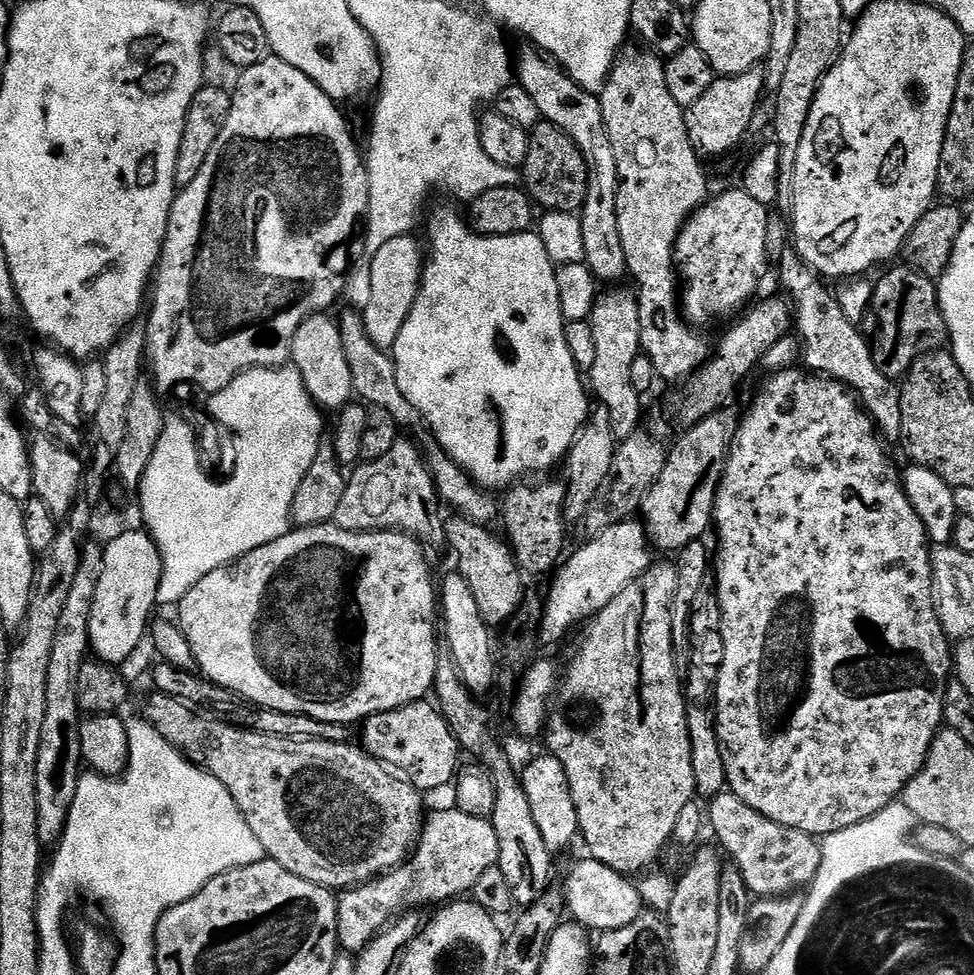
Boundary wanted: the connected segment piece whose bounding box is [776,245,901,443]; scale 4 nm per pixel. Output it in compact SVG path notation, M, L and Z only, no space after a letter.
M788 245L782 252L782 258L776 265L776 271L780 276L780 282L793 310L794 328L802 343L802 360L806 362L805 367L816 374L821 374L827 379L839 381L846 388L857 394L861 407L868 413L873 421L879 435L887 442L899 443L901 441L901 396L899 385L888 380L877 366L874 365L871 345L862 336L862 331L856 324L850 322L842 310L837 297L824 286L825 281L820 274L813 271L811 267L797 254L793 245Z

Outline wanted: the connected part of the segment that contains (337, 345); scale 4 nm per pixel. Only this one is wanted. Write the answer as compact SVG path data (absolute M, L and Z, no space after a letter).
M317 314L306 318L294 334L291 363L301 372L302 382L314 404L321 409L339 410L353 399L350 362L346 362L346 350L342 350L339 323L331 315Z

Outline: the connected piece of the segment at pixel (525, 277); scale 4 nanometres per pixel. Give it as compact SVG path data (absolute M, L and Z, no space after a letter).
M436 208L432 213L429 211L428 216L428 244L432 249L427 249L426 263L422 268L422 275L420 277L420 293L414 302L414 306L410 310L410 314L406 318L404 325L396 332L396 345L390 349L390 355L396 361L396 373L398 374L398 386L402 386L402 394L406 394L406 402L410 402L410 406L414 406L417 413L425 420L426 423L432 427L435 443L439 444L441 448L447 452L448 456L454 463L460 465L481 488L485 490L499 490L507 489L509 486L517 483L518 478L527 477L529 474L544 474L552 468L556 463L563 461L568 455L568 451L572 449L572 444L576 440L581 428L587 422L590 415L590 403L588 404L589 393L586 391L586 384L582 381L582 373L576 369L574 358L570 358L570 346L566 346L566 334L564 333L564 325L566 323L564 315L562 314L562 306L558 302L558 282L556 281L557 265L553 264L546 254L546 248L543 245L542 238L535 231L529 230L527 232L520 232L517 236L482 236L474 234L469 221L463 215L460 216L452 208Z

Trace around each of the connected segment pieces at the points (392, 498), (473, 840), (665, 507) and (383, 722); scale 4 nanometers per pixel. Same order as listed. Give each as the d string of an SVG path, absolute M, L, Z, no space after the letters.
M401 438L390 446L387 454L382 454L382 458L361 463L353 472L356 473L353 476L351 473L344 485L342 503L334 521L337 528L347 532L407 532L429 549L445 547L444 520L440 516L442 501L419 447Z
M451 811L436 812L433 816L431 813L425 819L420 839L407 862L368 884L339 893L338 945L343 951L345 948L351 954L359 954L397 916L416 910L419 904L440 906L471 893L478 877L499 865L498 834L494 834L491 819Z
M725 406L685 429L676 444L671 445L666 466L644 499L640 511L645 532L655 549L674 554L688 543L701 539L707 528L709 531L715 515L716 491L720 488L724 463L739 421L739 411Z
M417 702L389 712L379 712L363 721L363 728L364 751L403 774L421 793L429 794L435 788L444 788L447 784L449 787L455 781L462 749L435 703Z

